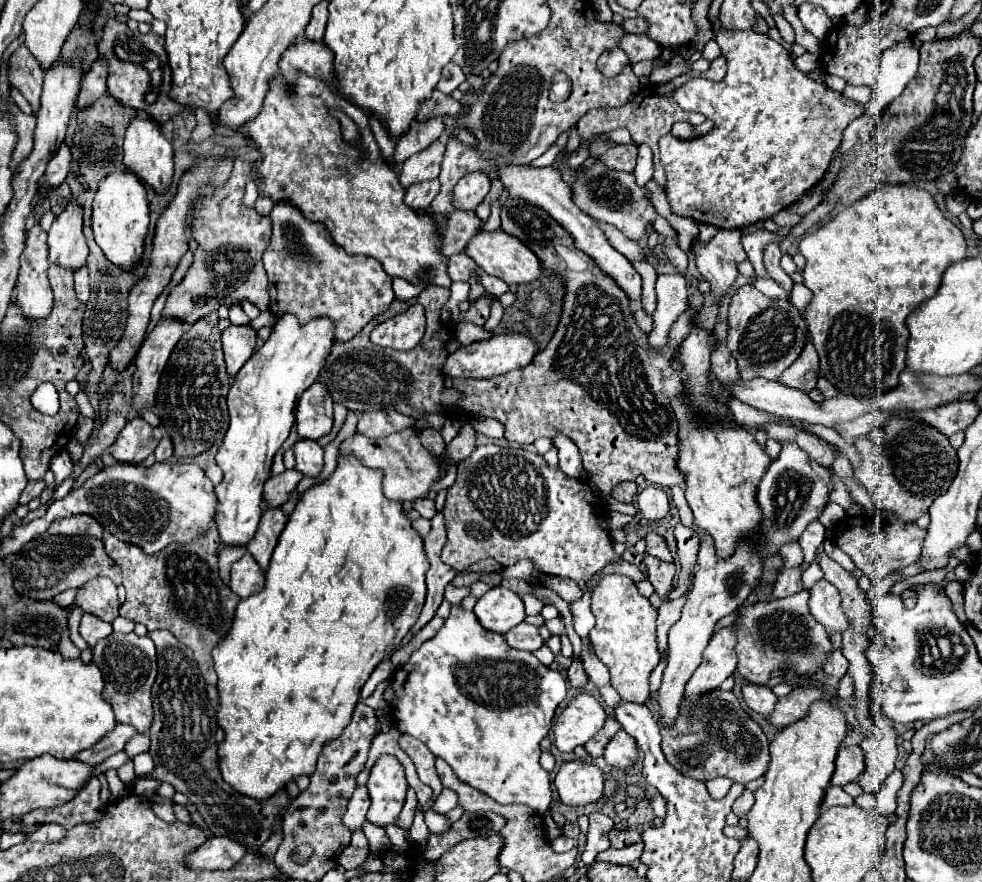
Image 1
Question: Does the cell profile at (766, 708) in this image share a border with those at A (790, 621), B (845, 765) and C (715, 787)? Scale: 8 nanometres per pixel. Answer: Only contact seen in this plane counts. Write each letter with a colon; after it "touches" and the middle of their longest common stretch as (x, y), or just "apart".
A: touches (755, 684)
B: apart
C: apart

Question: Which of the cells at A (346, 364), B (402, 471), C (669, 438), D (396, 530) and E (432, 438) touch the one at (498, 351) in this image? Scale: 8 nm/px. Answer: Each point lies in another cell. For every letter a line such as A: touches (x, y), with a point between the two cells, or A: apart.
A: touches (443, 365)
B: apart
C: touches (500, 374)
D: apart
E: apart

